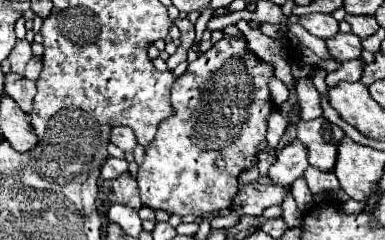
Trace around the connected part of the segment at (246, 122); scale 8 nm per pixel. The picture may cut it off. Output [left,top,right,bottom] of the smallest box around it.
[137,37,275,217]

